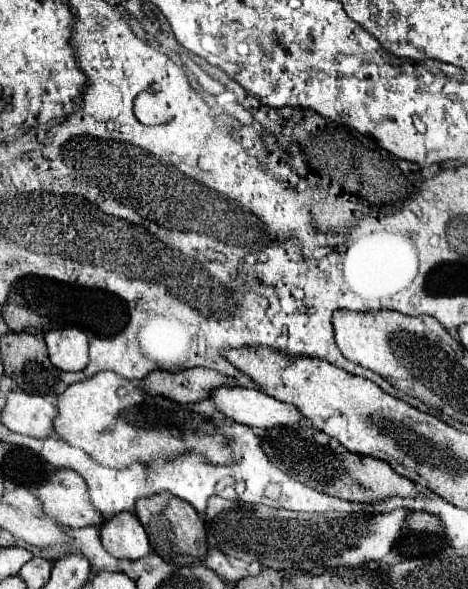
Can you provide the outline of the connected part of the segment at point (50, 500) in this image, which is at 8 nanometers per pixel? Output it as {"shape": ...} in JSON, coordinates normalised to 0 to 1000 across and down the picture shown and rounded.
{"shape":[[[120,798],[90,825],[77,829],[77,835],[94,869],[128,886],[128,893],[218,893],[226,883],[214,866],[197,859],[179,812],[154,798]]]}

